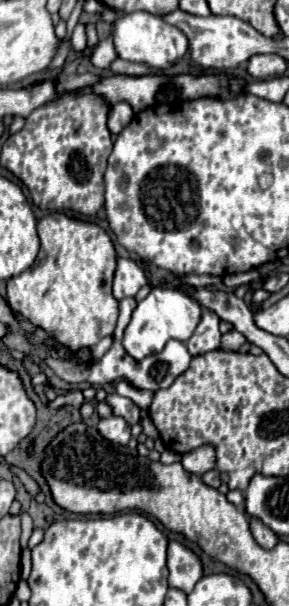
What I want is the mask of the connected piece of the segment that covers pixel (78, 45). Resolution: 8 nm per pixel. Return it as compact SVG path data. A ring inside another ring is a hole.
M78 24L74 28L74 34L72 34L72 52L82 54L84 48L86 48L86 30L82 24Z

